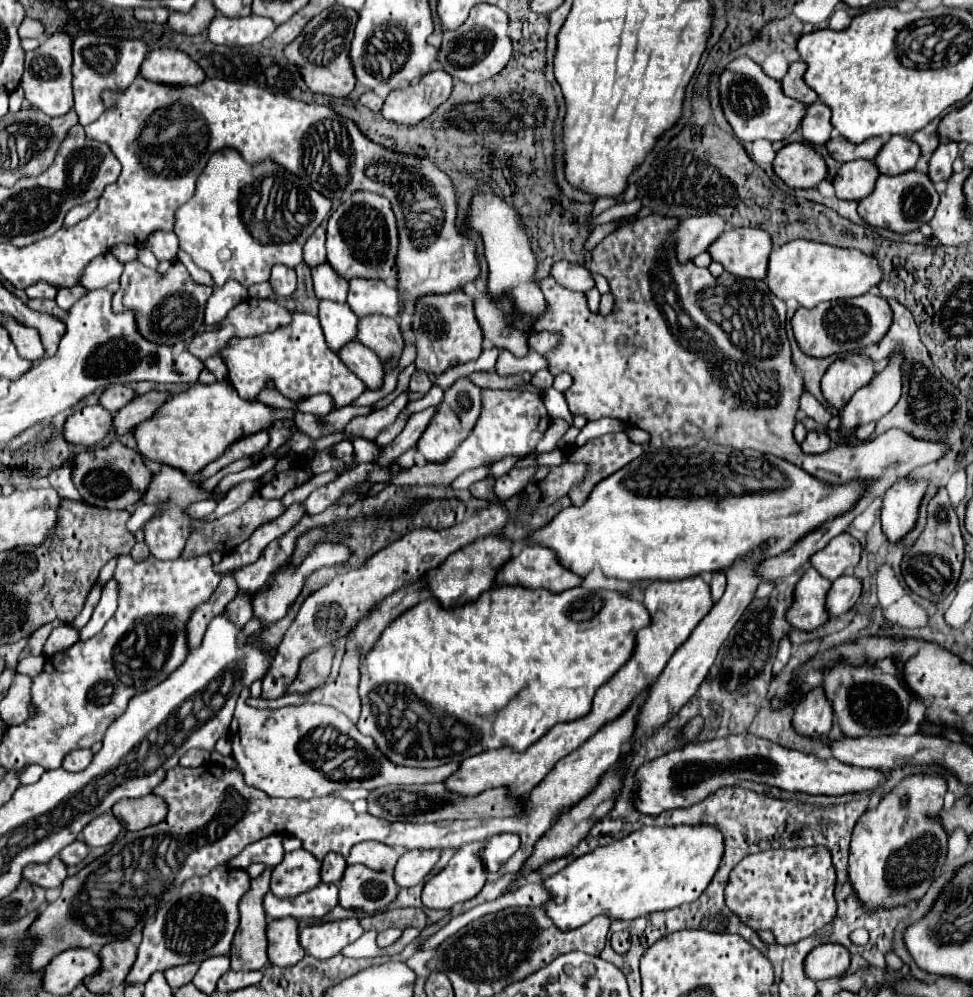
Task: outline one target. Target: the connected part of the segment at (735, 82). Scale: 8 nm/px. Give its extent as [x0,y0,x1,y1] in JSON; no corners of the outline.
[719,57,807,141]

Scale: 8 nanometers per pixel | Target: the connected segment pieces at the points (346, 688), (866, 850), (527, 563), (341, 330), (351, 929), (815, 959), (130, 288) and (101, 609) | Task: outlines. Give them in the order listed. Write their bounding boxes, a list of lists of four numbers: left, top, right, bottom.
[[247,647,361,723],[849,773,947,909],[497,545,583,593],[319,301,357,353],[299,917,363,959],[805,943,851,981],[121,261,211,345],[81,579,117,639]]

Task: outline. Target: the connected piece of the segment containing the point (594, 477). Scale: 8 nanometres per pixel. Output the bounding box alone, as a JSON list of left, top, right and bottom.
[569,433,643,505]

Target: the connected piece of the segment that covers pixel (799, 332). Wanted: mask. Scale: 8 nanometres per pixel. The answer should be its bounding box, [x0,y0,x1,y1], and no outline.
[791,293,893,357]

